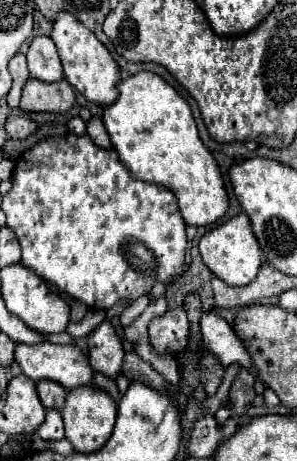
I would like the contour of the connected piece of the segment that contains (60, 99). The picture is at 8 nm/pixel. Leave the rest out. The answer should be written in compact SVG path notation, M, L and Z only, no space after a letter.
M29 79L21 97L21 109L27 113L67 113L73 105L75 91L65 79L57 83Z

